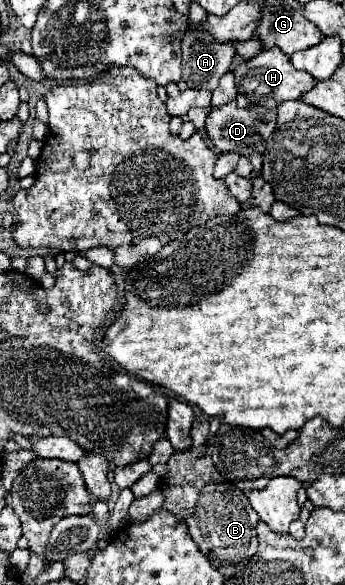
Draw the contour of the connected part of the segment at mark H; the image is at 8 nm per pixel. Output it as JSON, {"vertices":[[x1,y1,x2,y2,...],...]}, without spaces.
{"vertices":[[280,48,264,50,252,60,242,62,240,66,234,68,234,76,236,76,236,88,238,88,238,98,236,98,238,106,248,106,248,104,280,106,286,100,298,100,302,92,308,92,316,84,316,80,308,72,296,70]]}

